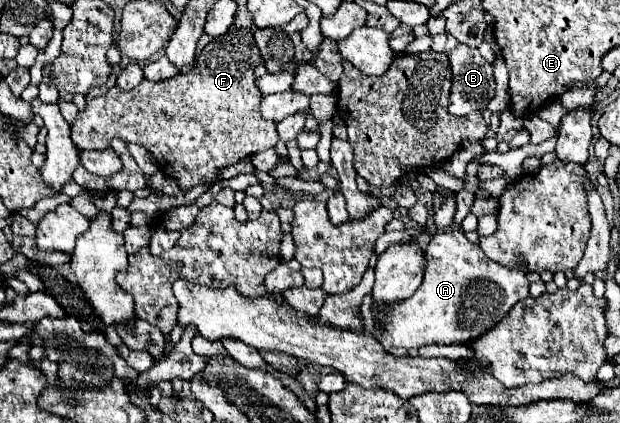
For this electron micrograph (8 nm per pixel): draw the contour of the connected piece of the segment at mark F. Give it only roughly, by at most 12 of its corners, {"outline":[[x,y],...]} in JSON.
{"outline":[[252,29],[190,71],[86,97],[78,149],[114,137],[182,191],[278,141]]}

